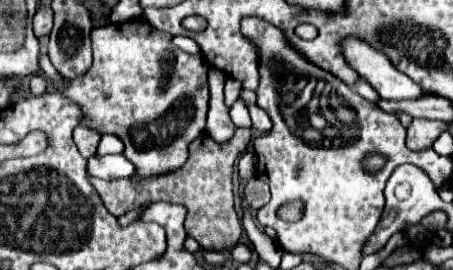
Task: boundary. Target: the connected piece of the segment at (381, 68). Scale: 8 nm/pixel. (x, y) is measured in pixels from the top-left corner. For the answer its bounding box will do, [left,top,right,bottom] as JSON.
[343,40,429,100]

